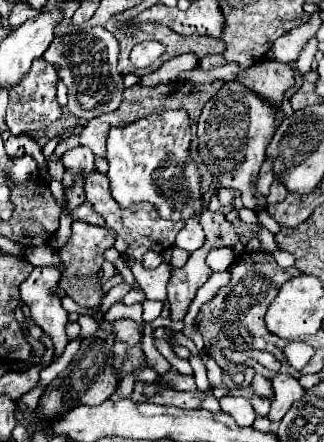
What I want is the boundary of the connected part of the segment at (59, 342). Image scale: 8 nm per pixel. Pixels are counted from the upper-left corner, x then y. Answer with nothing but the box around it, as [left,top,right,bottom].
[21,267,67,353]

